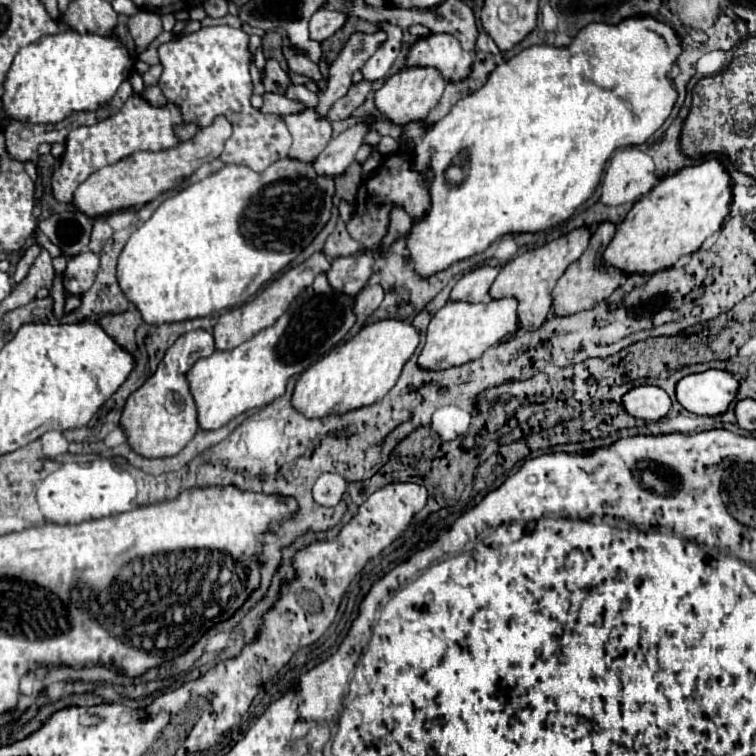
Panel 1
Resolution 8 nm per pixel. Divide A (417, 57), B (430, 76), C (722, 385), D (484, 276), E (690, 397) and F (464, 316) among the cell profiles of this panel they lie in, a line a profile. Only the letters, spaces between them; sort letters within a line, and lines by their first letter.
A
B
C E
D
F

